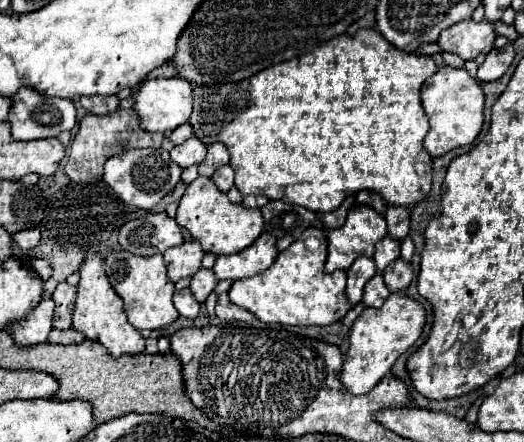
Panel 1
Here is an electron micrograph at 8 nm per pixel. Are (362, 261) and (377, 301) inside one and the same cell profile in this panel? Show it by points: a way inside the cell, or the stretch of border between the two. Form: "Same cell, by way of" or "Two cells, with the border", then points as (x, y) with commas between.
Two cells, with the border (361, 303), (365, 284), (367, 284), (367, 282), (369, 282), (371, 278), (374, 278), (378, 273)

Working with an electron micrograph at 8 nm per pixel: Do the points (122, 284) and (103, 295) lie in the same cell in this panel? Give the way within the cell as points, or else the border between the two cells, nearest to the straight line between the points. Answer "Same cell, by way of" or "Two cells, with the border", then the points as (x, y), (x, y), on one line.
Two cells, with the border (104, 258), (105, 274), (111, 283), (112, 289), (123, 299), (128, 321), (133, 328), (144, 333)

